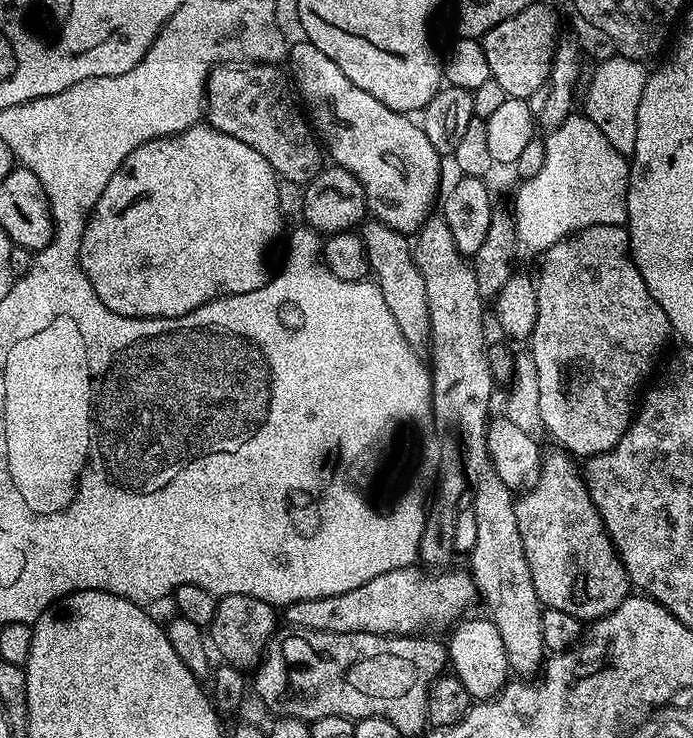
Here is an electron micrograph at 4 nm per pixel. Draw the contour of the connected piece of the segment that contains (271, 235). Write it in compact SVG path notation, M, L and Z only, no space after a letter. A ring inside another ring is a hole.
M207 122L198 123L192 128L187 128L185 132L163 136L138 146L138 150L131 152L122 162L122 166L118 166L114 178L106 182L106 190L102 190L102 198L98 198L88 218L80 251L80 265L88 279L88 287L94 290L96 297L107 308L114 310L114 314L129 316L132 320L178 318L198 310L198 306L217 300L220 296L246 294L258 290L268 281L268 251L280 236L280 187L282 184L276 172L270 166L270 162L266 162L266 158L258 154L258 150L250 150L246 142L238 142L238 138L222 134Z

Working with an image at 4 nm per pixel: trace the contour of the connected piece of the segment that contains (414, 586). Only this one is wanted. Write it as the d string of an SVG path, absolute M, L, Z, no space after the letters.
M409 566L369 576L365 584L358 586L358 590L346 590L346 594L299 600L287 605L283 609L282 620L293 629L306 632L369 632L379 636L411 636L424 630L420 628L427 624L451 625L459 621L467 613L464 611L478 600L471 571L464 569L463 572L456 567L433 574L423 567Z

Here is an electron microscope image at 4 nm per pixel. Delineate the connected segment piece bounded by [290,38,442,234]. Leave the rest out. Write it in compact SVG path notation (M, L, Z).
M303 38L297 40L297 44L293 43L290 48L290 61L292 60L290 76L315 135L322 141L327 155L328 152L332 155L331 163L335 167L346 169L350 174L354 174L354 178L358 178L364 191L367 211L375 219L399 232L415 233L433 211L432 203L435 200L437 203L438 193L441 191L441 152L430 146L430 138L426 138L423 127L417 121L415 124L412 121L415 119L411 115L390 110L390 106L382 106L378 98L366 94L366 90L358 90L358 86L354 86L354 82L350 82L350 78L346 78L346 74L338 70L334 61L326 58L322 50L318 50L318 46Z

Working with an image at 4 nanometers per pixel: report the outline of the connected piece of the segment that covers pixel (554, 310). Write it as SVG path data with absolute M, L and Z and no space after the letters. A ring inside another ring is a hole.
M603 224L583 228L581 232L575 232L573 236L568 236L562 242L547 248L543 256L544 261L540 264L540 277L536 276L534 280L537 292L537 321L534 322L530 337L530 344L532 344L530 351L534 358L534 366L538 366L538 406L544 423L543 431L549 432L560 443L557 445L573 457L597 456L613 448L618 442L618 438L622 438L622 434L628 428L638 404L638 397L642 392L642 385L649 379L648 371L651 370L652 363L655 362L656 355L660 352L660 347L667 342L668 336L670 337L668 319L662 306L658 306L658 302L654 302L646 282L642 282L642 274L638 274L636 263L633 262L628 251L627 227L618 224Z

